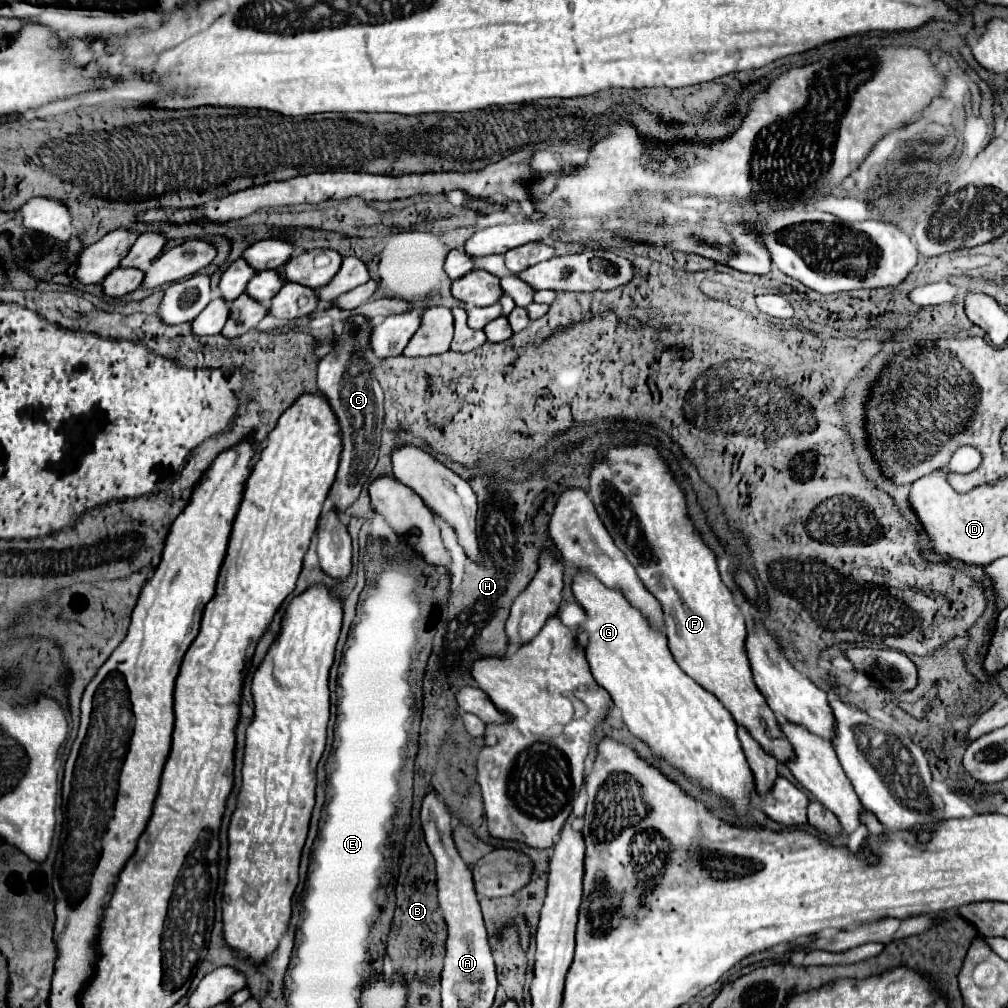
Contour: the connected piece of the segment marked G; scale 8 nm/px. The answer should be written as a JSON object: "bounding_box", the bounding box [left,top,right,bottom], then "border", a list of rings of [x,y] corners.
{"bounding_box":[572,570,754,816],"border":[[[578,570],[578,574],[572,578],[572,594],[586,612],[586,620],[580,624],[580,630],[588,634],[584,654],[590,664],[592,676],[612,696],[612,702],[622,712],[622,720],[628,730],[634,736],[642,738],[656,756],[666,758],[676,768],[682,768],[694,784],[706,786],[714,794],[726,798],[738,816],[746,814],[750,808],[750,792],[754,790],[754,774],[746,764],[732,714],[714,694],[704,690],[698,682],[694,682],[690,676],[686,676],[686,672],[680,670],[668,650],[666,634],[650,626],[642,610],[626,600],[622,588],[608,588],[592,572]]]}

